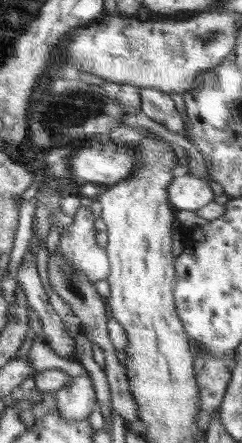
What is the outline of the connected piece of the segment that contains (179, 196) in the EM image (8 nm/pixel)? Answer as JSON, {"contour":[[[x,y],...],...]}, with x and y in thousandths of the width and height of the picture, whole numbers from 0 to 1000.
{"contour":[[[785,395],[723,400],[690,422],[694,456],[744,474],[822,474],[884,454],[888,440],[864,415],[831,402]]]}

